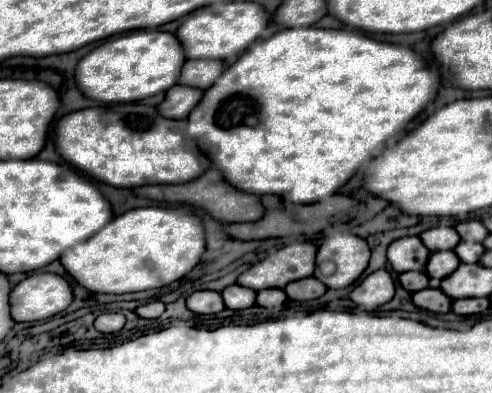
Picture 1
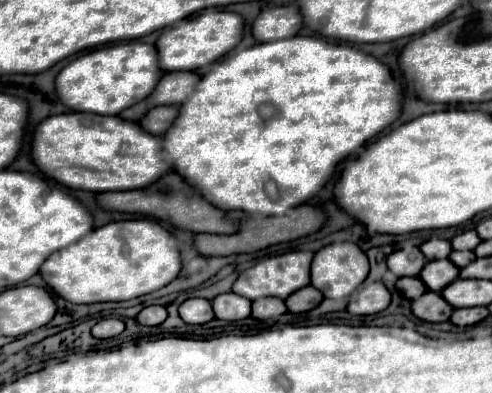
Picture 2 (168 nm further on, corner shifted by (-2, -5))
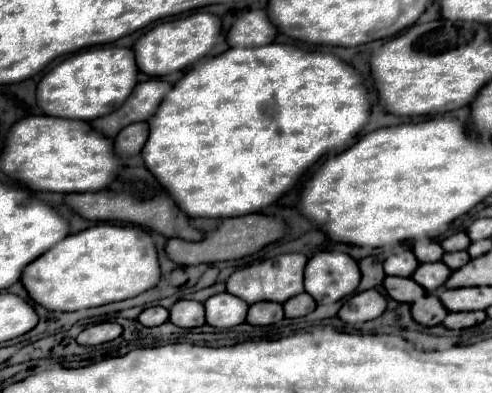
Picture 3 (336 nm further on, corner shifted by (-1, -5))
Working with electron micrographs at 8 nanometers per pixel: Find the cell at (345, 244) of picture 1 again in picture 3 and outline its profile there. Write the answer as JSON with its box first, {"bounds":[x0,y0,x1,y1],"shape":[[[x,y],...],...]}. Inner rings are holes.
{"bounds":[305,251,359,305],"shape":[[[317,251],[305,267],[305,291],[317,305],[331,305],[353,295],[359,279],[357,261],[339,251]]]}

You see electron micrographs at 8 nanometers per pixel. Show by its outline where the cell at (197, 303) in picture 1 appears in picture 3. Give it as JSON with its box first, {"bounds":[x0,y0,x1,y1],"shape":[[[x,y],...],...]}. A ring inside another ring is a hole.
{"bounds":[169,301,205,329],"shape":[[[177,301],[169,311],[169,321],[177,327],[191,329],[205,325],[205,309],[203,303],[197,301]]]}

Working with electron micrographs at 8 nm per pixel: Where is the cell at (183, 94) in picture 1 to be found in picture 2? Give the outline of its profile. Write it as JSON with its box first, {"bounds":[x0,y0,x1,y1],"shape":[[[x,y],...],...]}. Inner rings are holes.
{"bounds":[140,105,178,135],"shape":[[[158,105],[158,107],[150,109],[140,123],[152,135],[162,135],[174,123],[176,117],[178,117],[178,107],[176,105]]]}

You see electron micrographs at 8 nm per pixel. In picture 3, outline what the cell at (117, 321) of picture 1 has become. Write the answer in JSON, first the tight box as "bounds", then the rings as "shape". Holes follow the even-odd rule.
{"bounds":[77,323,121,345],"shape":[[[97,323],[97,325],[89,325],[85,331],[81,331],[77,335],[77,343],[79,345],[101,345],[101,343],[107,343],[107,341],[113,341],[121,335],[121,325],[119,323]]]}

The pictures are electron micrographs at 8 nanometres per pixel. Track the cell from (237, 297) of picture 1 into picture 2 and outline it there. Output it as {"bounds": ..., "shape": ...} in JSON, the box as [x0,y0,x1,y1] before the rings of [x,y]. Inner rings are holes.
{"bounds":[212,293,250,321],"shape":[[[224,293],[218,295],[212,301],[212,307],[216,311],[218,319],[226,319],[226,321],[238,321],[238,319],[246,319],[250,315],[250,301],[246,297],[240,297],[236,293]]]}

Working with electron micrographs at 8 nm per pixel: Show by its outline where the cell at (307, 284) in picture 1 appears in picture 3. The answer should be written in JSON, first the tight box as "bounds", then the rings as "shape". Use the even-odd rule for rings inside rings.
{"bounds":[283,293,315,319],"shape":[[[301,293],[293,299],[289,299],[283,309],[285,309],[285,317],[293,319],[293,317],[305,317],[307,313],[311,313],[315,309],[315,299],[309,295],[309,293]]]}

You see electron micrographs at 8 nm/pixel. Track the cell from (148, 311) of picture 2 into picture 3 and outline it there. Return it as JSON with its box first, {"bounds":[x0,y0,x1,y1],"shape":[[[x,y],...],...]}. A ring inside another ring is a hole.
{"bounds":[137,307,169,327],"shape":[[[147,307],[139,317],[137,321],[145,327],[157,327],[157,325],[163,325],[165,321],[169,319],[169,311],[165,307]]]}

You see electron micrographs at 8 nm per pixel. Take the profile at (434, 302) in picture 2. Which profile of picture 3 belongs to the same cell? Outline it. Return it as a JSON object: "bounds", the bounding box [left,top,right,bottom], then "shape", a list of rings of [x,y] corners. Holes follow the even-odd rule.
{"bounds":[411,293,447,327],"shape":[[[429,293],[425,295],[423,299],[419,299],[417,303],[411,305],[411,313],[413,313],[413,319],[419,323],[419,325],[425,325],[425,327],[433,327],[433,325],[441,325],[447,311],[443,307],[443,303],[439,301],[437,295]]]}

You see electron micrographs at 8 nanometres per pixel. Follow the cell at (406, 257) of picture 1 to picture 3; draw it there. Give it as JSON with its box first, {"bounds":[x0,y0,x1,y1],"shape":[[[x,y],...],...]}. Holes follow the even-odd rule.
{"bounds":[385,249,419,277],"shape":[[[409,249],[399,251],[399,253],[395,253],[395,255],[391,255],[391,257],[385,259],[385,273],[387,275],[411,277],[417,267],[419,267],[419,261],[413,255],[413,251],[409,251]]]}

